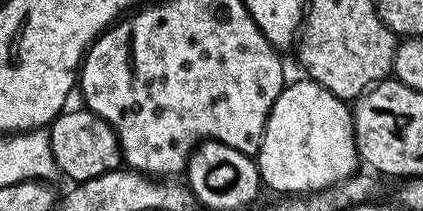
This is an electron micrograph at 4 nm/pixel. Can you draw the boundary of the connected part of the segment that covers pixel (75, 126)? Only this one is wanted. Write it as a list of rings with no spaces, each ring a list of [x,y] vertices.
[[[65,110],[52,121],[47,134],[57,169],[61,173],[65,172],[72,182],[98,178],[121,167],[120,140],[115,130],[105,120],[98,118],[98,114],[87,110]]]

